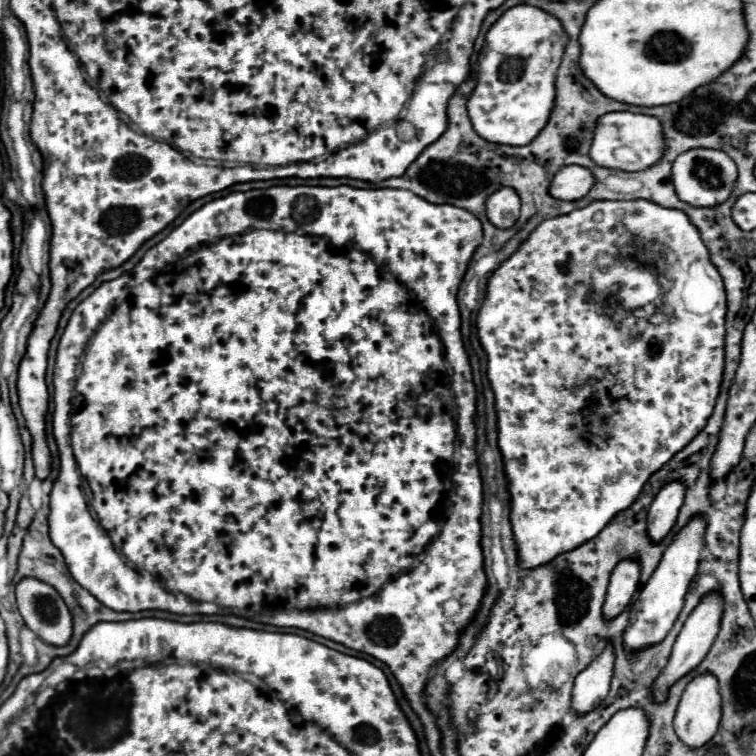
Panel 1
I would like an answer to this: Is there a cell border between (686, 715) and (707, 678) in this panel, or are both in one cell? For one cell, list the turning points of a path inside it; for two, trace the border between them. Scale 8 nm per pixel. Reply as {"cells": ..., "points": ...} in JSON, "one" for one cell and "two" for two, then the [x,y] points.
{"cells":"one","points":[[702,698]]}

